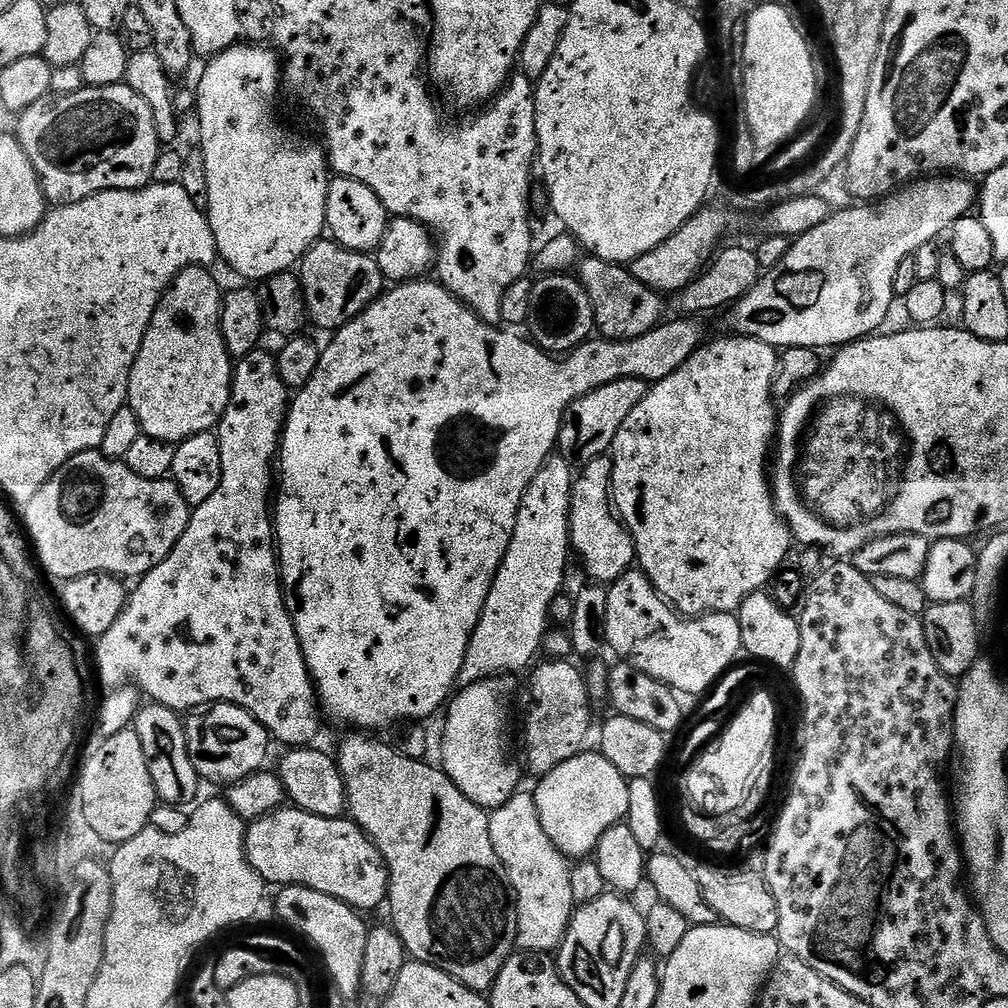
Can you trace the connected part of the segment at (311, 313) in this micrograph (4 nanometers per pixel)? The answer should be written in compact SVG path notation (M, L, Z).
M321 238L305 250L298 261L298 279L307 319L329 330L339 328L382 288L382 277L371 255L343 248L331 238Z

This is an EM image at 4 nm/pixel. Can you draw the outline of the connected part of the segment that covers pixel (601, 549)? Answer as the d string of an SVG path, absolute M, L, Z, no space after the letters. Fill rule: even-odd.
M592 460L580 472L580 477L570 487L568 501L568 534L570 548L580 559L585 577L593 576L596 580L610 582L622 571L631 569L634 564L632 537L628 529L618 519L610 503L610 472L598 461Z

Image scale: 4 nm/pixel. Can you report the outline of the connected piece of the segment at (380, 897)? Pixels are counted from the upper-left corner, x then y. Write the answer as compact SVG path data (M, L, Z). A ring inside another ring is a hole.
M281 806L247 825L244 853L248 856L252 869L269 885L306 886L310 890L330 894L330 898L338 898L343 904L357 910L376 908L379 904L381 907L388 895L388 869L384 866L380 851L372 845L372 839L350 818L322 818L295 806Z

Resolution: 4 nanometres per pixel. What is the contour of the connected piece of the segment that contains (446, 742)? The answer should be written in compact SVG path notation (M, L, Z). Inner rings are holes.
M483 678L463 685L464 689L447 701L444 729L440 732L439 767L470 802L485 810L500 808L514 795L512 764L508 761L508 748L504 745L504 727L508 712L504 709L504 692L499 679Z

